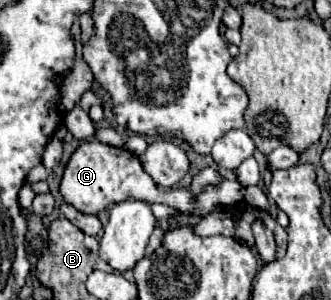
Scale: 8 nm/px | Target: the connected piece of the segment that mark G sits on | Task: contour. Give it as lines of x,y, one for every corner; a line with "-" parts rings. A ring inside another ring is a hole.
98,140
82,142
80,148
72,154
70,162
66,164
64,176
62,176
60,192
62,192
64,200
82,214
98,214
98,212
106,210
110,204
132,198
132,200
144,200
150,204
162,202
180,212
186,212
186,214
196,212
198,216
204,216
212,210
238,204
244,198
244,188
236,180
224,180
220,186
208,186
208,190
204,190
204,194
200,194
196,198
196,202
192,202
186,188
172,188
168,192
168,190
162,190
160,186
156,186
156,182
150,178
150,174
142,168
138,156
134,156
126,148
114,148
114,146
102,144

